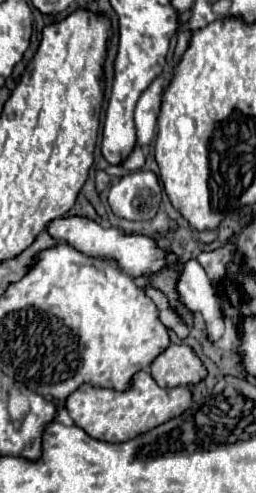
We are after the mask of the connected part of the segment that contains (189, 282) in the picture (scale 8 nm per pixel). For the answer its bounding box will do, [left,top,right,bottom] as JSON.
[176,258,226,342]

